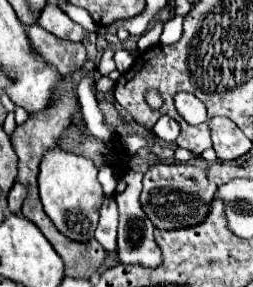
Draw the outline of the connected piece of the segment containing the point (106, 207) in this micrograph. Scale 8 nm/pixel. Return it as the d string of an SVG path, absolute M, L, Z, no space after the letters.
M112 196L104 198L100 208L100 222L96 228L96 240L110 252L116 250L116 232L118 232L118 208Z

